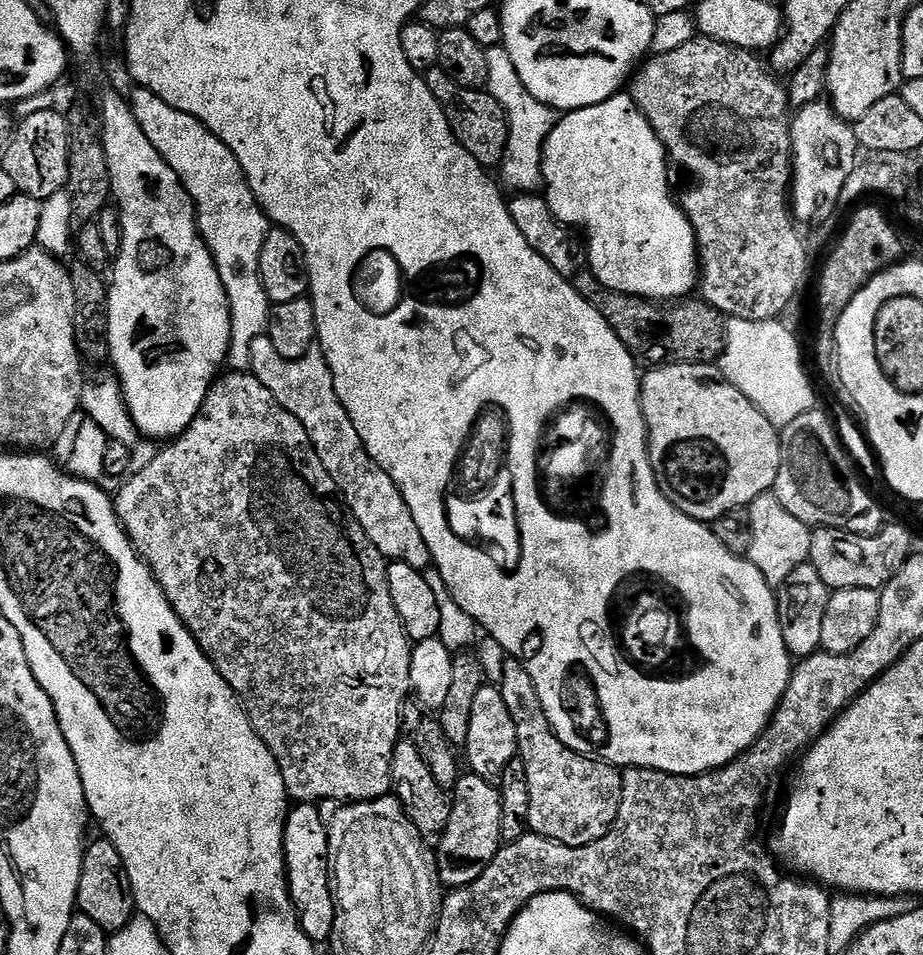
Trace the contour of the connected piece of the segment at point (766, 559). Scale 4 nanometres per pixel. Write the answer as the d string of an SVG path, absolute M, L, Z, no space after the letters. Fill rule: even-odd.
M764 493L750 504L752 544L748 559L757 566L759 572L773 588L779 588L786 578L809 561L811 527L794 518L785 507L778 502L775 493Z

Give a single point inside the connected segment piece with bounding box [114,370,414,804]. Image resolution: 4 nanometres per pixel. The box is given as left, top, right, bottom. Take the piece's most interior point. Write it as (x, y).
(242, 527)

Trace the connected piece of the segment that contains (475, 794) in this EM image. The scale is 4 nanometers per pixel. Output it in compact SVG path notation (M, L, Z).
M464 774L456 783L454 796L456 801L452 806L450 822L438 841L440 852L438 848L435 853L441 885L448 890L473 884L488 869L489 862L499 854L502 847L500 788L493 781L483 780L481 776Z

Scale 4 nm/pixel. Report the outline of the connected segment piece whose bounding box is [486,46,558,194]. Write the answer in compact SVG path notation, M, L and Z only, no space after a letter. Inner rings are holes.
M504 47L488 49L486 66L490 66L490 78L486 90L498 102L498 106L502 106L508 119L508 141L504 160L498 169L499 183L512 194L539 193L544 183L542 170L544 143L546 138L550 138L556 125L557 109L534 98L532 90L525 86L522 78L518 78L518 70L514 70L514 62Z

